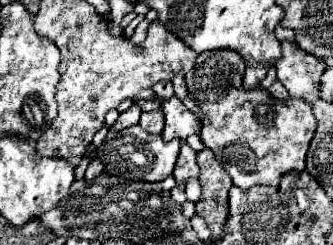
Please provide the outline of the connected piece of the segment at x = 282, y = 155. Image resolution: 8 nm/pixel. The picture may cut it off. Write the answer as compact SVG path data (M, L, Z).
M206 51L200 53L196 59L194 69L186 73L186 87L188 95L200 107L210 123L204 123L200 137L208 149L214 151L218 163L226 169L232 183L240 189L250 189L254 185L278 185L280 177L290 171L304 171L306 167L306 151L316 131L316 119L312 115L312 107L300 99L278 101L270 97L264 89L244 89L244 59L236 51Z

